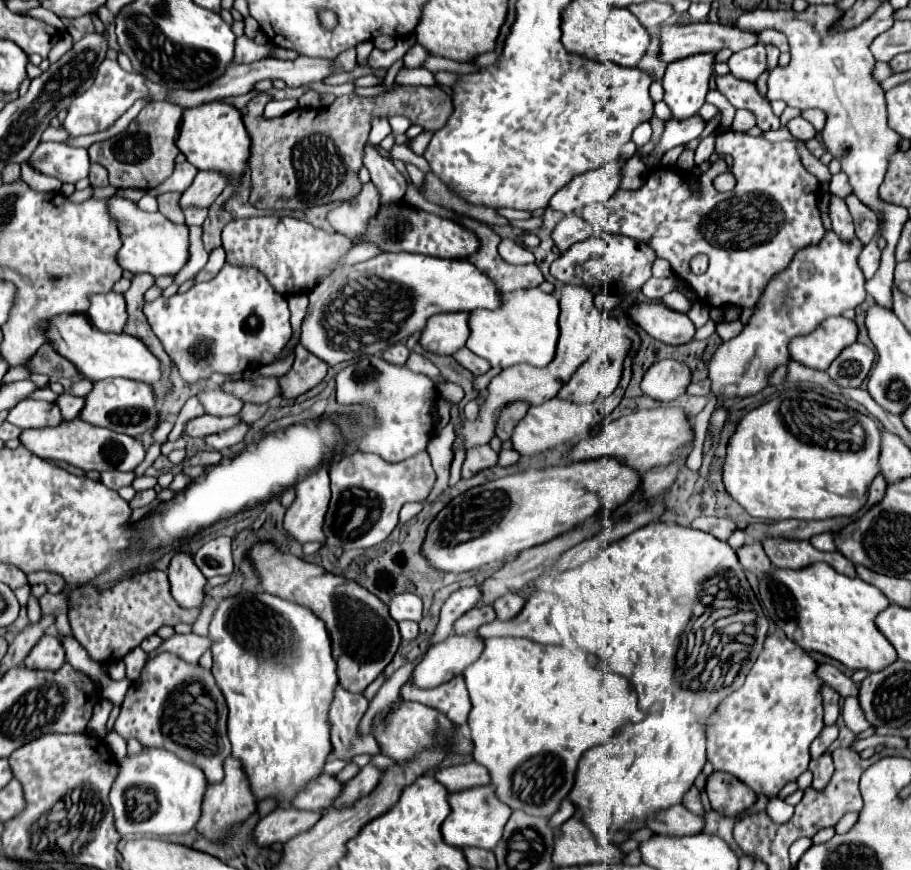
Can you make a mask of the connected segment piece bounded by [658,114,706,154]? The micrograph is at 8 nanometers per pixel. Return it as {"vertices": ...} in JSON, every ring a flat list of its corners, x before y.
{"vertices":[[698,114,690,116,688,120,680,120,680,122,678,120,668,120,666,130,662,134,662,140,660,140,660,146,658,146,658,152,664,154,670,148,692,142,694,138,698,138,702,134,704,126,706,126,706,122]]}

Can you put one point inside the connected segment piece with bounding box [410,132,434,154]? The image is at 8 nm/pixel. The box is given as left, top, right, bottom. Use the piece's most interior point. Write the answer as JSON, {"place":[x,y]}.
{"place":[419,144]}

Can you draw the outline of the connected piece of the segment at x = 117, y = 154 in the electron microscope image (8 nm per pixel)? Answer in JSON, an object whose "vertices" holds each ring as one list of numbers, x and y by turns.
{"vertices":[[168,104,168,116,138,116,126,132,106,140,96,142,88,148,90,160,102,164,108,170,108,180,116,188,140,188,152,190,162,184,174,170,174,158,178,156,178,148,174,136,178,132,178,124,182,118,182,108]]}

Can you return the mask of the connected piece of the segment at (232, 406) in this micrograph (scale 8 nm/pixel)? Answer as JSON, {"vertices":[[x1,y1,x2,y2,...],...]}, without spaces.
{"vertices":[[208,386,198,394,198,400,212,416,238,416,242,404,238,398,222,392,220,386]]}

